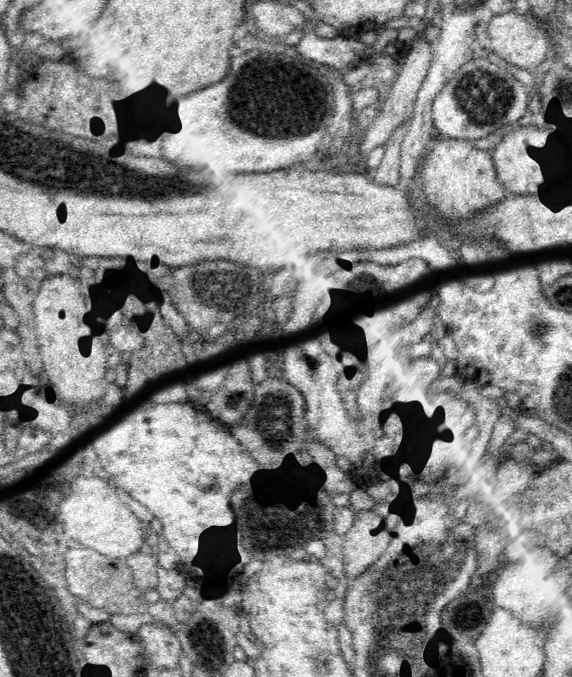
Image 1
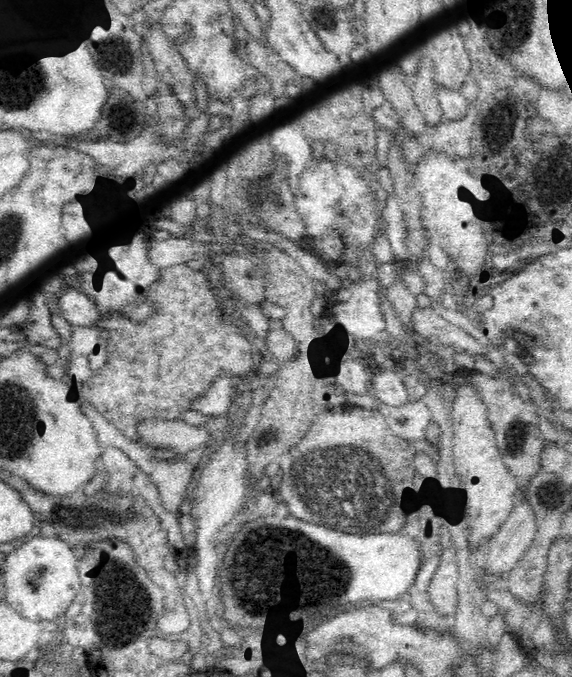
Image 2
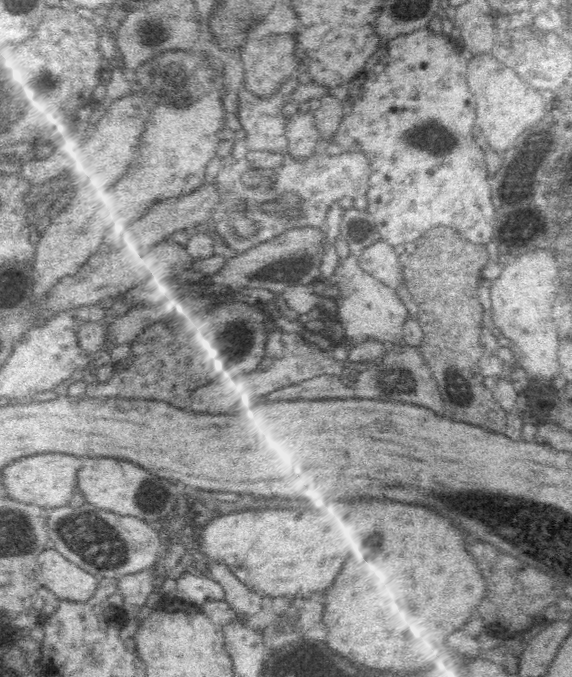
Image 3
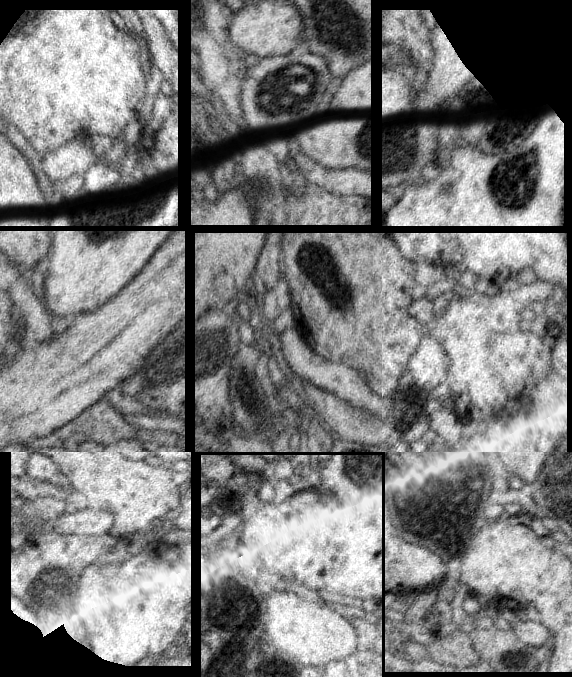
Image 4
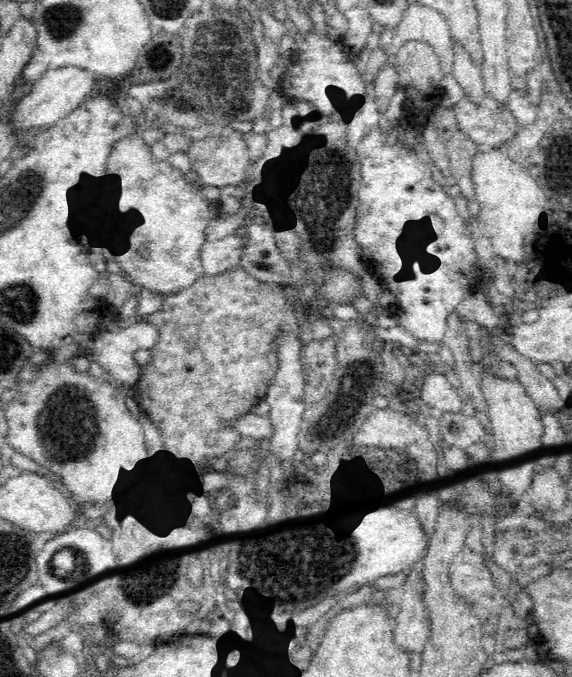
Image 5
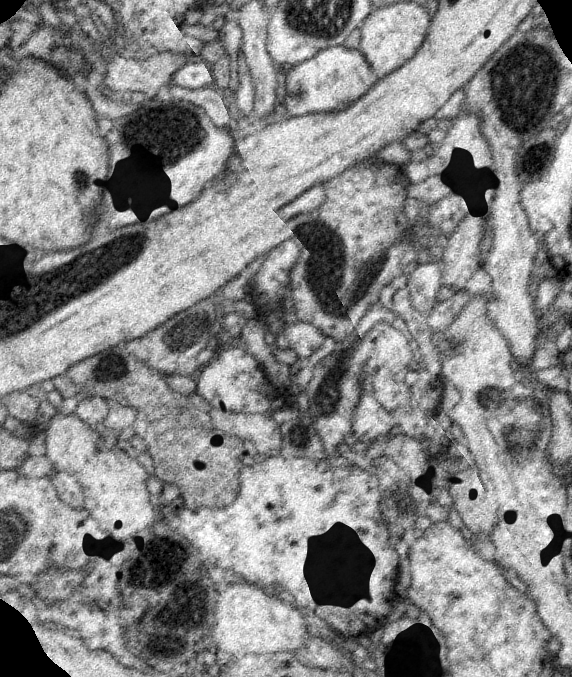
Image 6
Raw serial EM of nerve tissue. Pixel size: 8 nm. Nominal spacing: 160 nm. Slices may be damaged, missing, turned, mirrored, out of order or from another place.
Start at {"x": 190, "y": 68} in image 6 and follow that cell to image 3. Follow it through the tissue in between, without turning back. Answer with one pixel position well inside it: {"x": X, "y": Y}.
{"x": 195, "y": 591}

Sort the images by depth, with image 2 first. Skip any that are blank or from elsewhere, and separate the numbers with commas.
2, 5, 4, 1, 6, 3

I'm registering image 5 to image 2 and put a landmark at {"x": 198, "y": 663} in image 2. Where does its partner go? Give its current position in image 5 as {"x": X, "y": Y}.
{"x": 214, "y": 626}

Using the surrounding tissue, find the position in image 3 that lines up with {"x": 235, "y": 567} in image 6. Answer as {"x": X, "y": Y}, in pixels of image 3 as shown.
{"x": 482, "y": 174}

